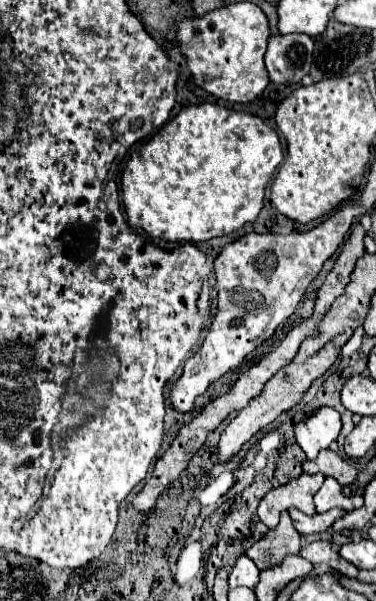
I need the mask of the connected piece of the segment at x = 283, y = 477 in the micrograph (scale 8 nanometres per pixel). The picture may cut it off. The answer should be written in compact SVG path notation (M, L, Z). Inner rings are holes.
M288 445L284 449L284 455L278 461L278 469L274 473L278 483L282 485L282 483L288 483L292 479L298 479L302 475L302 461L306 461L306 455L302 453L300 445Z

